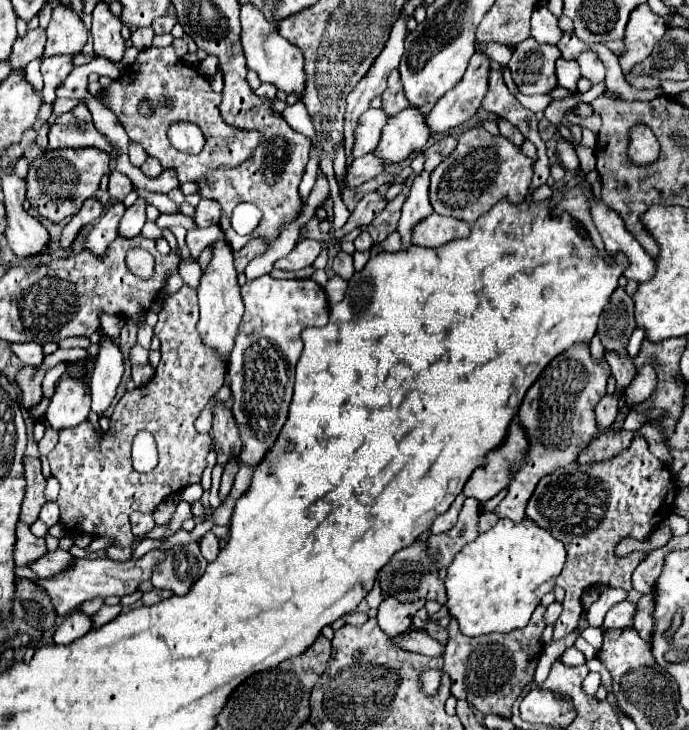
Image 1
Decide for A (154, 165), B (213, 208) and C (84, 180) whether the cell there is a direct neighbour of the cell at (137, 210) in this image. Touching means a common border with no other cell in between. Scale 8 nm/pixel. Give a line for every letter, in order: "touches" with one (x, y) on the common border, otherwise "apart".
A: apart
B: apart
C: apart

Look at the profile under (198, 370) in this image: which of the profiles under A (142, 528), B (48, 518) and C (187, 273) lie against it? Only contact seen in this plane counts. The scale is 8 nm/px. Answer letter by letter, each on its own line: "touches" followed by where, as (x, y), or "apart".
A: touches (130, 522)
B: touches (59, 510)
C: touches (189, 287)

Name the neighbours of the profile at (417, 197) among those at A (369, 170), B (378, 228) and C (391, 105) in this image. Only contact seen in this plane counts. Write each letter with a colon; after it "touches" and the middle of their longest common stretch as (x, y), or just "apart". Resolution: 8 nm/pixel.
A: apart
B: touches (400, 212)
C: apart

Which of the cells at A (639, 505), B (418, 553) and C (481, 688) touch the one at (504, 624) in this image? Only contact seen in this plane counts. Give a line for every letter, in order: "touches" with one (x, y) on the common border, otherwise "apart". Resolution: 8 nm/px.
A: touches (555, 538)
B: touches (445, 591)
C: touches (495, 631)

